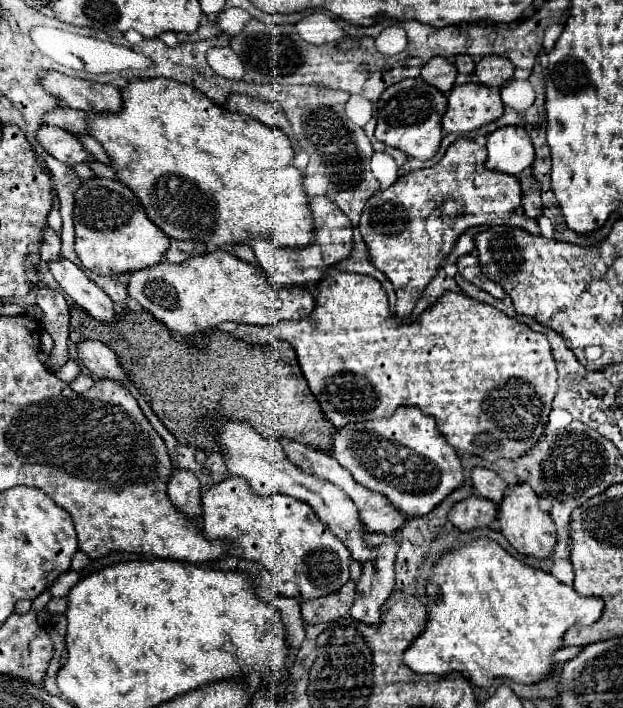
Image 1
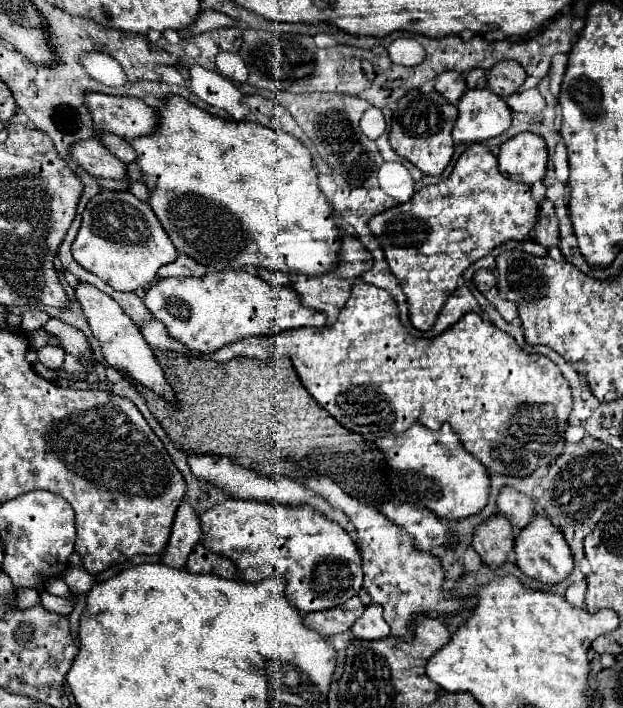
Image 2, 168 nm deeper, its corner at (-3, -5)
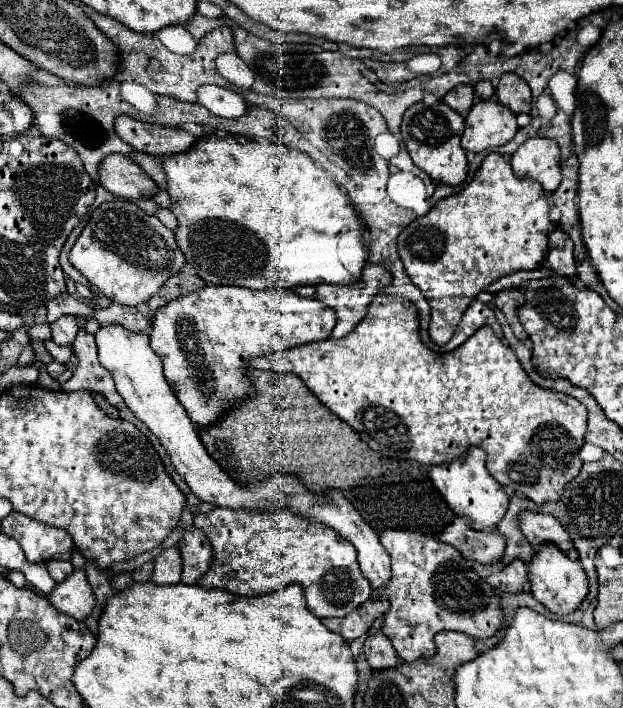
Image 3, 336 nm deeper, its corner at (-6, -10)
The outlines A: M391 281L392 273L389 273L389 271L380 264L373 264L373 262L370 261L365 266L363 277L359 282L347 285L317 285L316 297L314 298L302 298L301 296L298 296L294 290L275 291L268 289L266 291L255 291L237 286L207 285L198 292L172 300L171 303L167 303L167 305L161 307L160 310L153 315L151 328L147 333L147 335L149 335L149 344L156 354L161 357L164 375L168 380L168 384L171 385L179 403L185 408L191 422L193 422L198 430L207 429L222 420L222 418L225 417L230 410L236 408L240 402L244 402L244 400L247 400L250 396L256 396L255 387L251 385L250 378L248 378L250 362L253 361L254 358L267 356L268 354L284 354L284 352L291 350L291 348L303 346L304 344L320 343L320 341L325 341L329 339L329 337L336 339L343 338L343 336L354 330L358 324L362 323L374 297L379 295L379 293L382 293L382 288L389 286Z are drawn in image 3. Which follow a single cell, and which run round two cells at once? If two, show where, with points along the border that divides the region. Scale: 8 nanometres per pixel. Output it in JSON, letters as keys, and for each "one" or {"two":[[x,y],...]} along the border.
{"A":{"two":[[315,298],[328,305],[335,313],[335,325],[331,330],[331,336]]}}

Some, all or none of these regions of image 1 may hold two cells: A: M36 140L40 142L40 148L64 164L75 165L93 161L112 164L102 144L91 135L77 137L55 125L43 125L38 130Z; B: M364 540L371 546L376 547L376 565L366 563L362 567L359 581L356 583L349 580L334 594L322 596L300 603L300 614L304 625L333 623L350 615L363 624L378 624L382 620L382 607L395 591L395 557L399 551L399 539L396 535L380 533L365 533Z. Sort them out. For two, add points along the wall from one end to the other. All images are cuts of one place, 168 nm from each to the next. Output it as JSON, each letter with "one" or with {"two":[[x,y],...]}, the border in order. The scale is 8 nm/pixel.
{"A":{"two":[[78,137],[82,145],[96,160]]},"B":{"two":[[356,583],[353,603],[349,610],[350,614]]}}

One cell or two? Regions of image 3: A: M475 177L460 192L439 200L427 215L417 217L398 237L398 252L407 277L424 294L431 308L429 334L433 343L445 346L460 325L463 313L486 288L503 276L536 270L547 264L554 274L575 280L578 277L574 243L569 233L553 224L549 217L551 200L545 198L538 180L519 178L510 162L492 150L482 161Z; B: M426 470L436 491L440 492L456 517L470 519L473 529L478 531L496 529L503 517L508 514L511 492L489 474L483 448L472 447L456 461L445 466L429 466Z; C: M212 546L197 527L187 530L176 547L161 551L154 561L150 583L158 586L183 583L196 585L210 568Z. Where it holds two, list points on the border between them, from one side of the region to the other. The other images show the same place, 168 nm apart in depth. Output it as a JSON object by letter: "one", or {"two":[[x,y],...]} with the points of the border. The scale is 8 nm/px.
{"A":{"two":[[557,226],[549,235],[548,249],[545,257],[546,263]]},"B":"one","C":{"two":[[175,547],[178,549],[178,554],[181,558],[180,582]]}}

